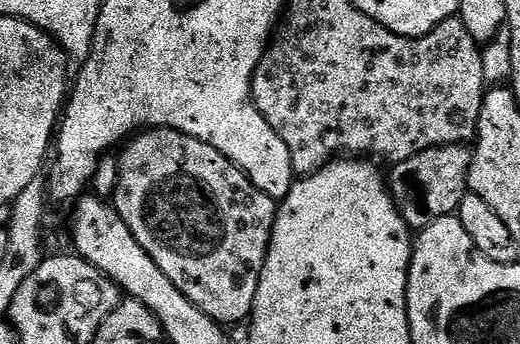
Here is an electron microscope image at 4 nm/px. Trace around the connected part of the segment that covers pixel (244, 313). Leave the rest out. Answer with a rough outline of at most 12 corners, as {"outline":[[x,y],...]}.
{"outline":[[170,127],[111,202],[207,317],[252,316],[279,203]]}

